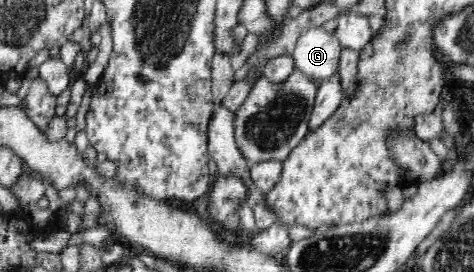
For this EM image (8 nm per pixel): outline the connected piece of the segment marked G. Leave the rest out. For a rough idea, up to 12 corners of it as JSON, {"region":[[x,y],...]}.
{"region":[[318,26],[302,31],[295,69],[320,86],[339,71],[339,39]]}

